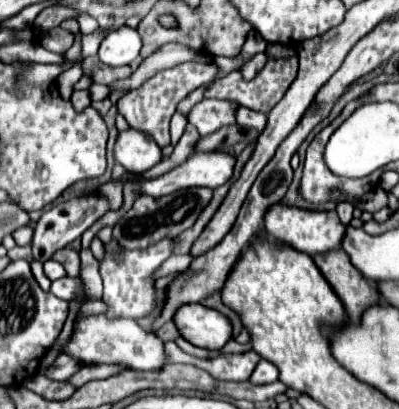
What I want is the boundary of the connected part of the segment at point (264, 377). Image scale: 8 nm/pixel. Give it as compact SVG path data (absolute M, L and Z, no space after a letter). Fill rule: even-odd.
M259 360L259 364L257 364L257 368L253 370L253 374L251 374L251 378L249 378L249 382L253 382L253 384L267 384L267 382L275 382L277 380L277 368L271 364L271 362L267 362L267 360Z

